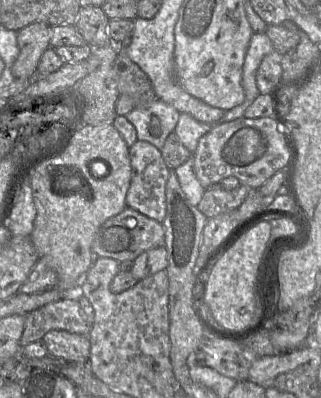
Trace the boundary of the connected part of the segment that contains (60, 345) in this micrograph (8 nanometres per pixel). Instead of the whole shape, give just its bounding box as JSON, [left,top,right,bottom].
[42,330,91,363]

